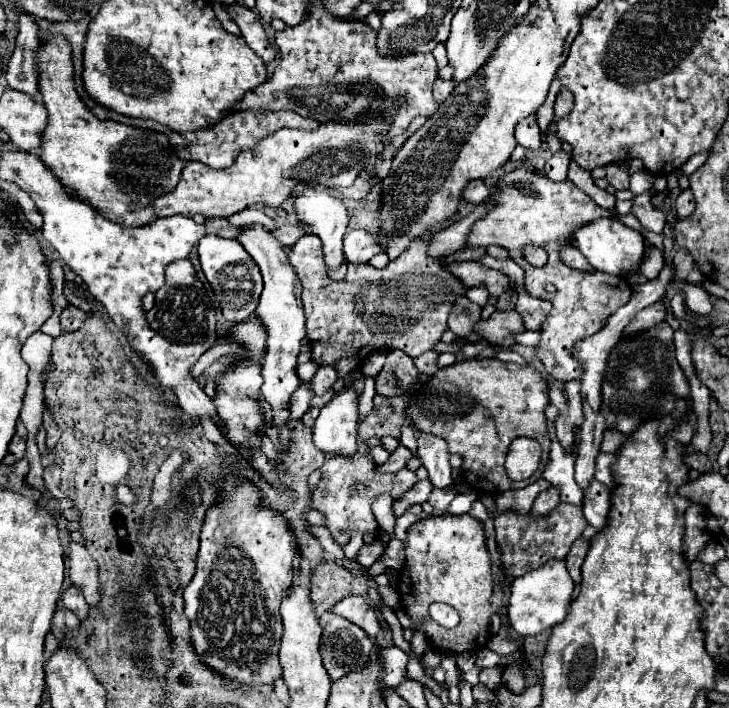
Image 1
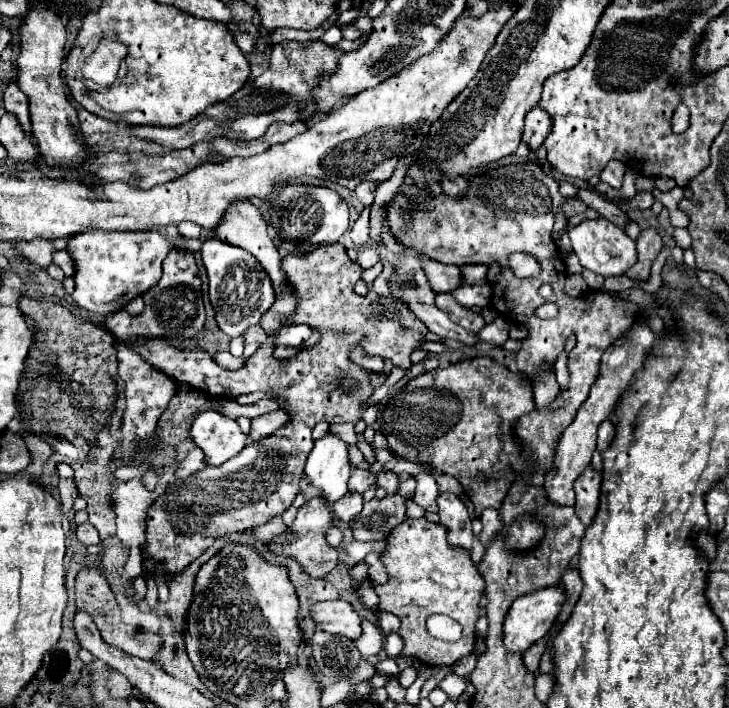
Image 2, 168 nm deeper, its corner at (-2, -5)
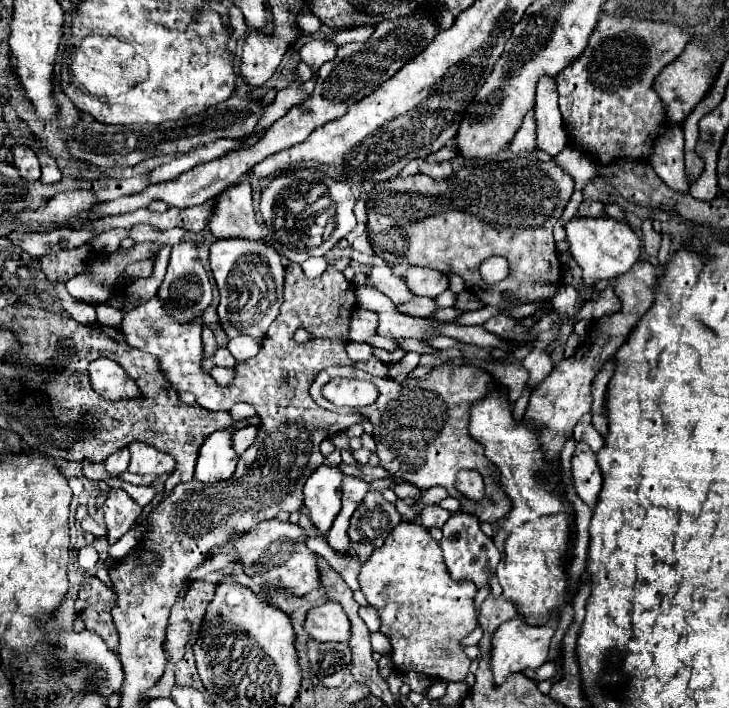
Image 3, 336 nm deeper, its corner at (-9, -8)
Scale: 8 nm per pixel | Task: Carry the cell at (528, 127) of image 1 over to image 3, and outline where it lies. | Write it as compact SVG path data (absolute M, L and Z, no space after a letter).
M541 77L537 85L537 103L535 103L535 125L537 125L537 147L551 157L561 153L567 147L567 133L563 127L561 111L557 105L555 79Z

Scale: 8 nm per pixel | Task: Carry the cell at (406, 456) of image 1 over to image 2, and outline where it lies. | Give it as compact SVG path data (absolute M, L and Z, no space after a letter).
M352 470L350 480L348 480L348 492L350 494L364 494L372 484L376 482L376 474L372 474L370 470Z

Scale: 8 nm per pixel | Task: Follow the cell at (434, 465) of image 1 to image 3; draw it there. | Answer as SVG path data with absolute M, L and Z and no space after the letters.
M453 511L451 517L443 525L443 537L441 537L441 549L445 563L449 567L449 573L453 579L471 579L477 587L487 585L489 577L495 573L495 567L501 559L501 553L497 551L493 539L483 535L479 527L479 519L475 515L465 515L465 511Z

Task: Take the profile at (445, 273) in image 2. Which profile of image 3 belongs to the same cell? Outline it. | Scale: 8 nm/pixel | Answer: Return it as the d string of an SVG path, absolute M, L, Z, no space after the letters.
M409 267L405 271L405 281L409 285L409 289L415 295L423 295L423 297L437 297L443 291L449 289L449 279L445 273L435 271L435 269L427 269L427 267Z

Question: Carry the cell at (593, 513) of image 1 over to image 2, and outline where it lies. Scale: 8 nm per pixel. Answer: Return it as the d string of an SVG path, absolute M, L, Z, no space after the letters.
M592 464L574 482L574 492L576 492L574 510L584 526L588 526L594 520L600 498L600 484L602 484L602 474L596 472Z

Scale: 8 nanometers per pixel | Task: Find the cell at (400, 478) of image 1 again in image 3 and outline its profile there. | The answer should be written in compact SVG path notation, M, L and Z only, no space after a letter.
M341 463L341 467L343 467L343 471L345 471L347 475L361 477L361 479L365 479L367 483L377 481L377 479L389 479L389 477L391 477L391 475L387 475L387 471L385 471L383 467L369 467L369 465L357 467L357 465L343 465L343 463Z

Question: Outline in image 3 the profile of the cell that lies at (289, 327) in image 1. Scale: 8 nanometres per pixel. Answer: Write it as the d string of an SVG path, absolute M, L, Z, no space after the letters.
M243 179L219 195L209 229L217 239L243 237L267 241L267 235L263 235L263 229L255 219L249 179Z

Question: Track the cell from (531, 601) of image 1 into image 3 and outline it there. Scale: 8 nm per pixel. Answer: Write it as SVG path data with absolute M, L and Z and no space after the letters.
M559 613L551 615L551 619L543 625L543 627L531 627L529 623L523 623L523 619L515 617L515 619L509 619L507 623L503 623L495 635L493 635L493 651L491 651L491 667L493 667L493 677L495 677L495 683L503 683L503 679L509 675L509 673L515 673L515 671L525 671L525 669L537 669L539 665L543 665L547 661L547 655L549 655L549 643L551 643L551 637L555 635L557 631L557 625L559 625Z

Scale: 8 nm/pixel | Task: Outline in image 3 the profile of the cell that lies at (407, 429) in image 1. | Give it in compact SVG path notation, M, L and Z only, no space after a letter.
M427 505L421 511L421 525L431 529L431 527L441 527L449 519L449 511L439 507L439 505Z

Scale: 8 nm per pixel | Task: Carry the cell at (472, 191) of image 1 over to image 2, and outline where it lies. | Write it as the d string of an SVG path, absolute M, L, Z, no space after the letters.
M458 176L456 180L442 178L440 180L440 186L442 186L444 194L448 194L448 196L462 196L466 192L466 180L462 176Z

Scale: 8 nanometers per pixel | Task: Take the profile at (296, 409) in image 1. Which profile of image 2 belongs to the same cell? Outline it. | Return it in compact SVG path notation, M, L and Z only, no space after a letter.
M274 410L274 412L268 412L264 416L258 416L258 418L252 420L248 436L252 440L270 436L276 428L280 428L280 424L284 424L284 420L288 420L288 416L284 416L284 412L280 412L280 410Z

